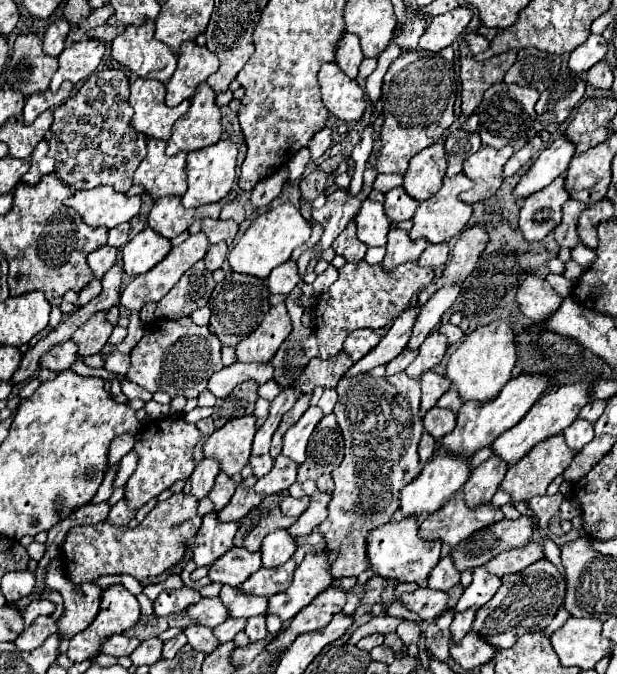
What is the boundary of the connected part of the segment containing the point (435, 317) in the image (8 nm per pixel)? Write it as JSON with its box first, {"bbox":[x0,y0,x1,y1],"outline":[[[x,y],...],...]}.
{"bbox":[407,285,459,351],"outline":[[[451,285],[451,287],[445,287],[445,289],[439,289],[419,311],[417,315],[417,321],[411,329],[411,337],[409,337],[409,345],[407,349],[409,351],[415,351],[419,349],[419,345],[423,343],[423,339],[435,329],[435,325],[439,323],[441,315],[453,305],[453,301],[457,299],[459,295],[459,285]]]}

